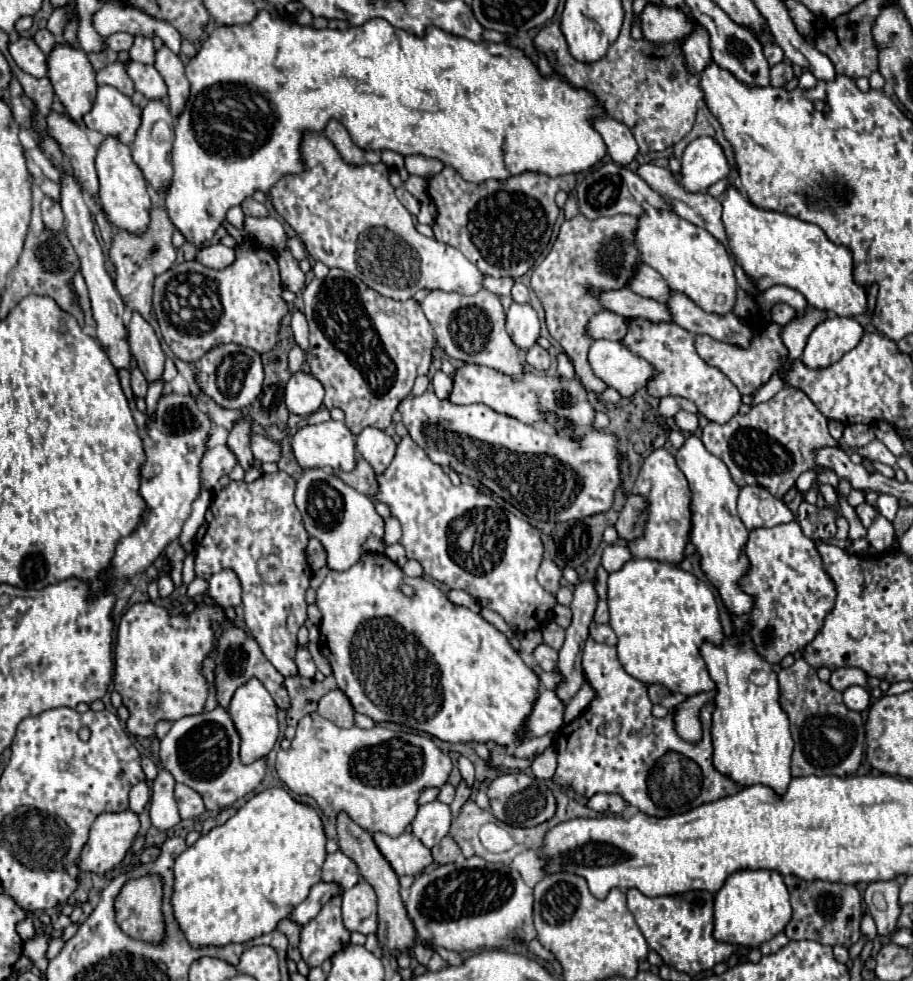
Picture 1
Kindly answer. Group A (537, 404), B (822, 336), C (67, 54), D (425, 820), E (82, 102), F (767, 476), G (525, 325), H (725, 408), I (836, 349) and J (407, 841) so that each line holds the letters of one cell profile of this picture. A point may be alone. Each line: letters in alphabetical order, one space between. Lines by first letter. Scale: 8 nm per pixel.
A
B I
C E
D
F
G
H
J

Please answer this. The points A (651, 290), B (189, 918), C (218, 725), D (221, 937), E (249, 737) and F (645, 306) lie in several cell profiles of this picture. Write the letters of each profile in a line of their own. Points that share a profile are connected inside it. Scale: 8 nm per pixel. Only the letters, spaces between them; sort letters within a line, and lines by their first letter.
A
B D
C
E
F

